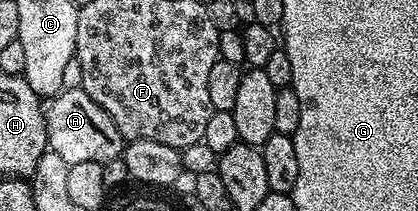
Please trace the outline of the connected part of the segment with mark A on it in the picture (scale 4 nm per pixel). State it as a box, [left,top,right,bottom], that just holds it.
[45,88,125,166]

